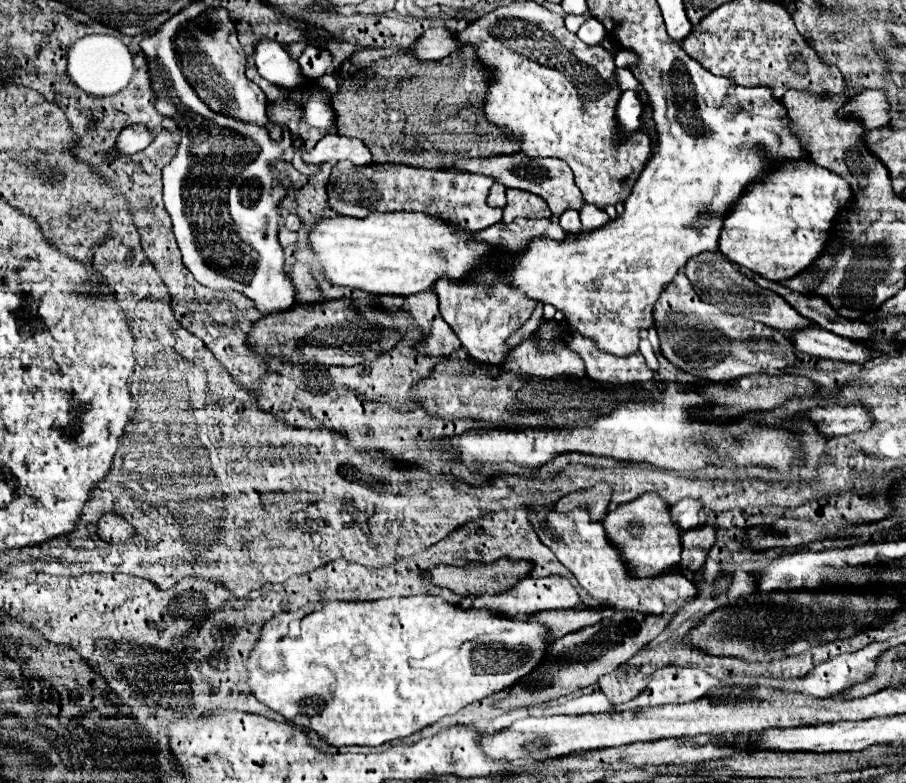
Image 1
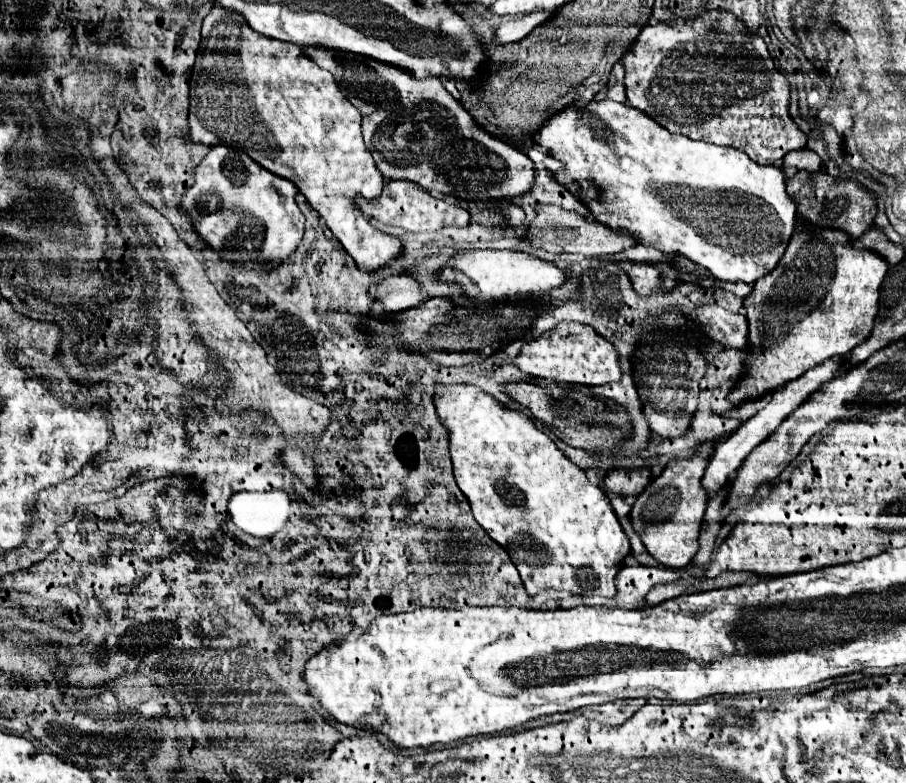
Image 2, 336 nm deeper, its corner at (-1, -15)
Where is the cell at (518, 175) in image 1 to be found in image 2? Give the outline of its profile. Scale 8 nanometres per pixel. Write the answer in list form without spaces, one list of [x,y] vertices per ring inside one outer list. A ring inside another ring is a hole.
[[[304,49],[306,55],[330,71],[340,85],[340,91],[350,99],[350,103],[362,113],[362,133],[366,149],[374,155],[374,161],[384,177],[388,179],[406,179],[420,185],[428,193],[448,195],[458,201],[494,201],[502,197],[518,197],[532,189],[534,173],[532,161],[518,151],[516,147],[504,143],[502,139],[490,135],[482,129],[474,117],[456,101],[442,85],[438,77],[426,77],[422,81],[414,79],[408,71],[398,67],[378,63],[364,57],[348,57],[344,53],[324,51],[324,49]]]

